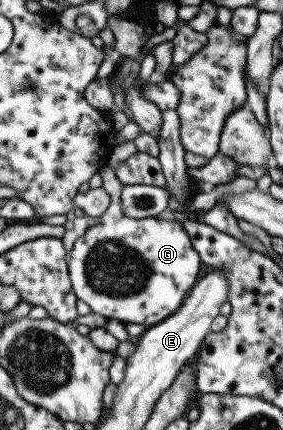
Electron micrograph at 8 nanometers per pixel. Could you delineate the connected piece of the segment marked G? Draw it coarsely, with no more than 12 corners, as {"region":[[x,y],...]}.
{"region":[[109,205],[76,237],[71,291],[92,313],[151,326],[180,307],[200,259],[182,224]]}

